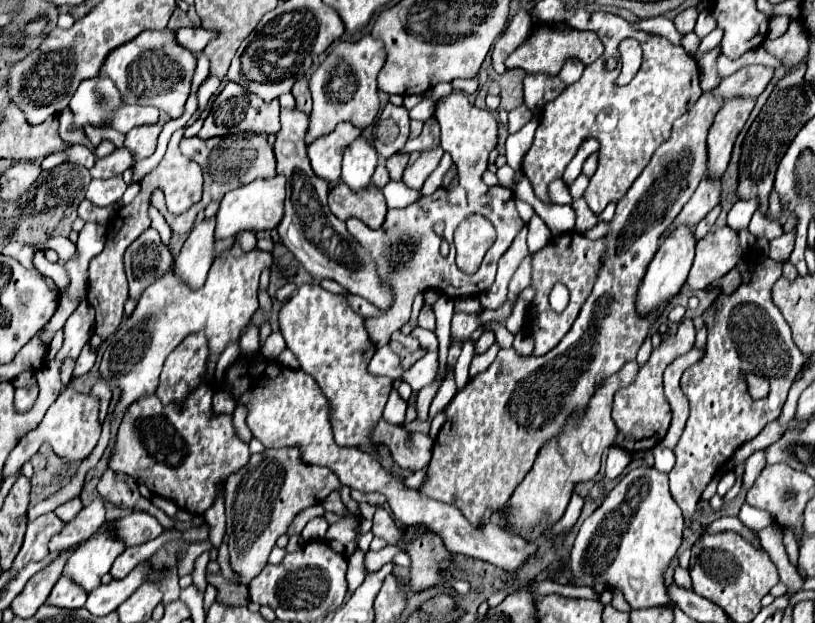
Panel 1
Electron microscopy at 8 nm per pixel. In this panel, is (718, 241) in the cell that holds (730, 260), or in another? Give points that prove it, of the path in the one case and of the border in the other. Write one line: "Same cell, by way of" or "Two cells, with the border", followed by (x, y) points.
Same cell, by way of (724, 251)

